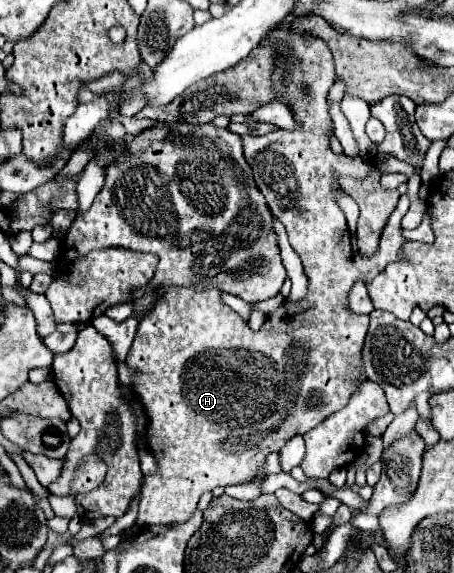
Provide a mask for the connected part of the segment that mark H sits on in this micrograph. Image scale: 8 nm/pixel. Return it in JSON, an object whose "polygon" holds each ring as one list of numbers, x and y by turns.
{"polygon":[[285,20,281,22,281,26,277,26,273,32,267,34,267,38,261,40,261,46,267,46,267,42,273,46,277,58,275,58,275,72,271,76,271,86,275,88,275,93,282,98,282,102,290,108,293,120,297,124,295,130,273,130,265,136,247,136,243,138,243,148,245,148,245,160,247,164,251,166,253,170,253,178,257,182,257,188,261,190,261,194,265,196,269,208,271,208,271,214,287,228,287,234,289,234,289,242,293,246,293,250,299,254,301,262,303,262,303,270,305,270,305,276,309,280,309,286,307,286,307,296,297,300,295,304,301,308,301,312,295,312,295,314,289,314,289,304,291,300,285,300,283,306,279,306,275,312,271,312,261,330,259,332,251,332,251,328,245,324,245,320,241,316,235,316,235,312,225,306,221,300,219,300,219,294,221,290,217,288,209,288,209,290,197,290,197,288,171,288,165,296,161,296,159,304,141,320,139,324,139,330,135,334,135,340,131,344,131,350,127,352,127,368,131,368,135,372,133,376,133,390,137,392,145,412,147,412,147,432,145,432,145,440,147,440,147,446,149,446,149,452,153,454,153,458,157,460,157,470,155,474,147,474,145,480,143,480,143,486,141,486,141,502,139,502,139,516,137,516,137,524,143,526,143,524,181,524,185,520,189,520,189,516,193,514,193,510,197,508,197,502,201,498,203,492,209,492,217,486,231,486,231,484,241,484,245,480,251,480,253,476,259,474,259,464,265,460,265,456,269,452,279,452,289,438,297,436,297,434,305,434,309,432,311,428,315,428,317,424,321,424,327,416,331,416,333,412,341,410,351,394,357,390,357,384,365,382,367,376,359,370,361,368,361,350,363,350,363,342,365,342,365,334,367,334,367,326,369,326,369,316,367,314,355,314,349,310,349,304,347,304,347,296,351,292,351,288,355,286,355,282,363,282,363,284,369,284,389,262,397,260,399,252,401,252,401,244,405,242,405,238,401,236,401,218,407,214,409,210,409,196,403,194,403,204,397,204,397,208,393,210,393,214,389,216,383,232,381,232,381,240,379,240,379,248,373,252,372,257,366,257,361,255,359,252,353,252,351,247,351,233,347,230,347,222,343,218,343,212,339,210,339,206,335,204,335,186,337,186,337,180,335,180,335,174,343,174,343,176,353,176,353,178,361,178,361,176,367,176,367,172,371,170,371,160,363,158,363,156,347,156,337,155,331,152,329,147,330,137,333,134,333,122,329,118,327,94,329,94,329,88,333,86,335,82,335,66,333,66,333,56,329,52,329,46,321,40,321,38,313,38,313,36,305,36,297,30,291,28,291,20]]}

